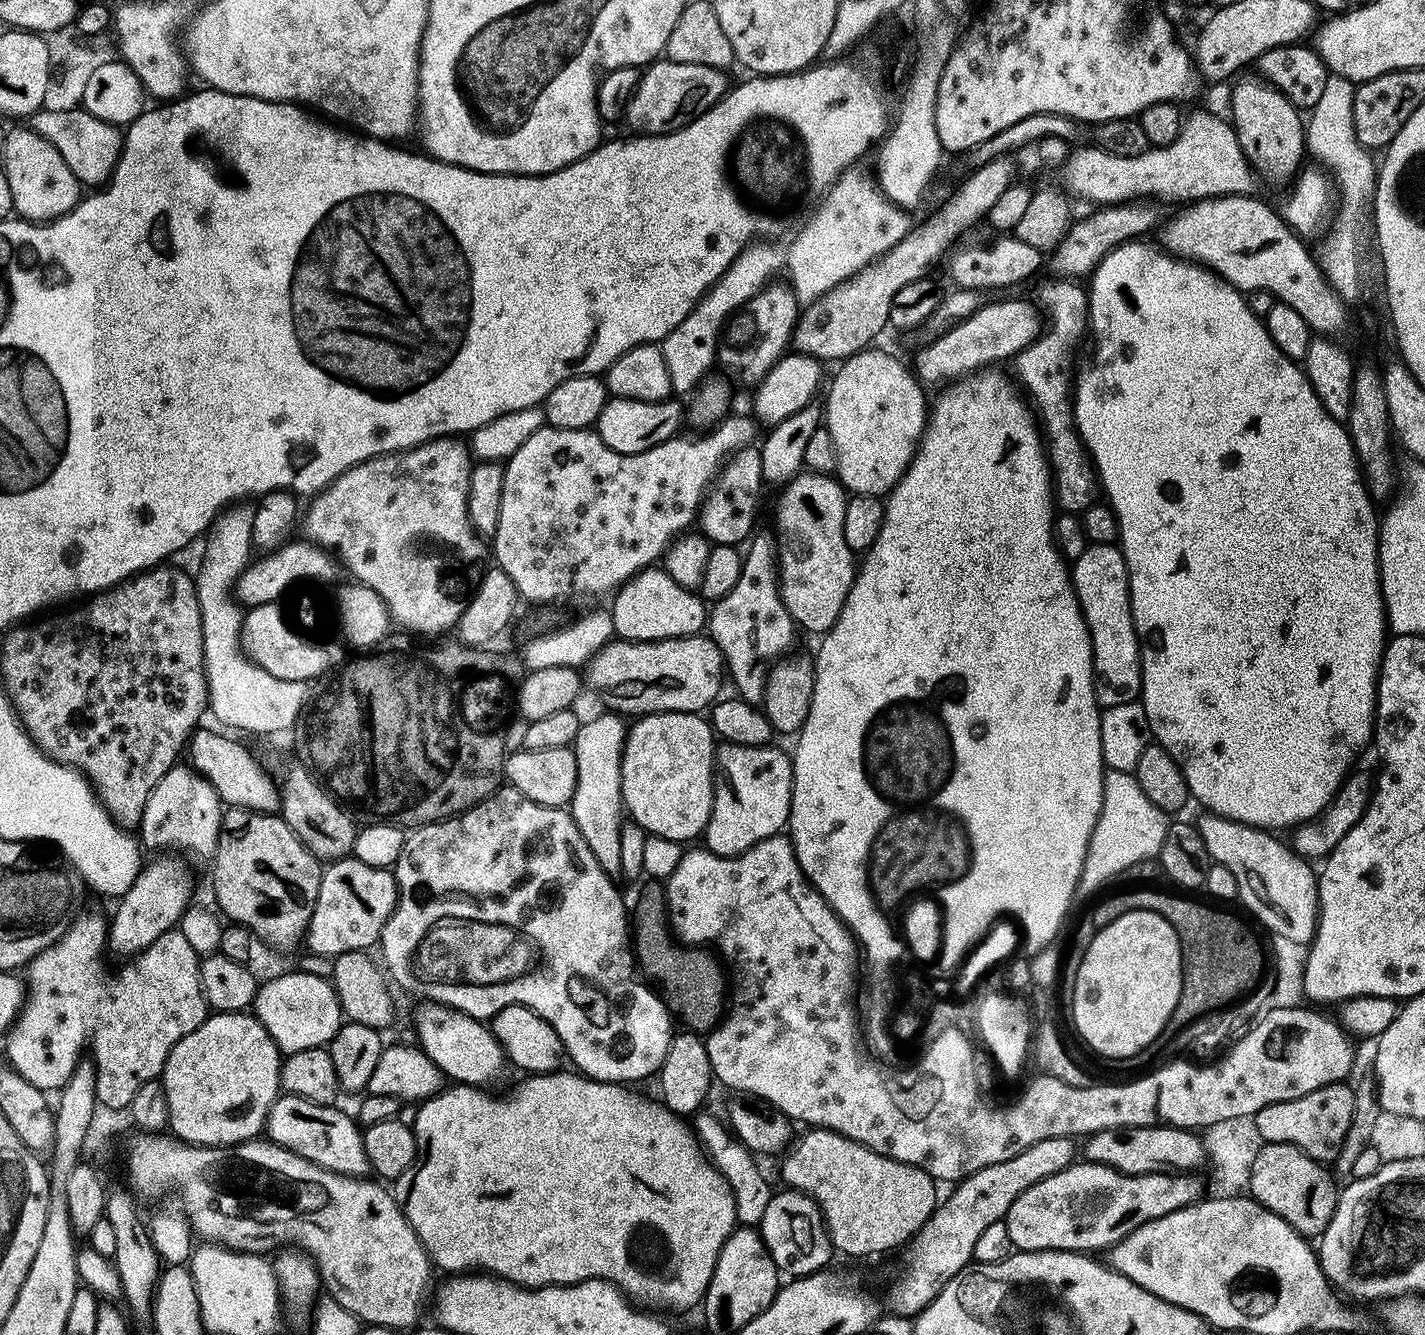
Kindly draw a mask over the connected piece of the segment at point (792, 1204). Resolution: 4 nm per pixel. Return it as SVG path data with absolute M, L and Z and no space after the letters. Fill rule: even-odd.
M795 1190L777 1191L758 1225L759 1234L781 1273L792 1278L808 1276L829 1267L828 1259L834 1256L834 1249L828 1232L824 1228L824 1217L820 1208L802 1192Z

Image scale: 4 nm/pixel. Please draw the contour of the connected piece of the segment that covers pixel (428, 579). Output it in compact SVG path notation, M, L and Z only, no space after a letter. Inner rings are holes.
M441 436L438 440L427 440L419 444L417 448L408 448L405 452L388 452L385 456L375 456L350 470L343 472L333 484L323 488L322 491L311 497L308 513L303 513L302 528L309 541L317 548L327 550L334 554L335 559L341 565L348 567L348 572L353 581L365 584L370 590L374 590L382 598L382 602L388 607L388 615L396 620L409 633L412 632L444 632L447 628L455 629L460 622L460 616L464 612L466 593L479 581L484 564L484 552L486 556L486 544L472 527L468 517L468 487L470 476L474 467L474 456L469 445L464 444L460 438Z

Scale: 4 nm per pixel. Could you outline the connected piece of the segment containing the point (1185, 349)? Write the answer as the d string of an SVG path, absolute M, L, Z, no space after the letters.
M1137 238L1110 249L1090 274L1092 288L1090 284L1087 293L1090 340L1092 336L1092 361L1085 366L1084 372L1080 373L1079 371L1075 375L1072 412L1076 415L1076 428L1080 431L1084 448L1092 458L1092 467L1096 470L1096 479L1102 489L1103 499L1112 509L1117 520L1118 547L1120 553L1124 555L1124 561L1128 567L1132 621L1136 627L1136 637L1140 639L1140 669L1142 670L1140 695L1145 708L1145 716L1148 719L1148 728L1155 743L1161 744L1170 754L1170 758L1174 758L1174 762L1178 762L1188 783L1191 799L1195 803L1197 800L1211 815L1225 816L1228 820L1253 824L1255 828L1265 830L1280 830L1276 828L1292 830L1308 820L1315 820L1328 807L1345 777L1349 775L1356 755L1367 744L1369 747L1374 736L1376 678L1380 675L1380 659L1384 657L1386 647L1386 635L1384 636L1386 613L1384 611L1384 593L1380 590L1380 565L1378 563L1378 512L1376 516L1375 510L1372 509L1374 501L1362 475L1360 461L1356 458L1356 447L1352 444L1352 437L1348 435L1347 427L1324 409L1318 394L1312 388L1312 383L1308 380L1308 373L1304 371L1303 367L1286 354L1282 354L1282 350L1278 350L1278 346L1274 346L1268 333L1268 327L1264 325L1261 317L1252 313L1245 293L1232 284L1225 284L1223 278L1204 267L1203 264L1194 264L1191 260L1181 260L1172 253L1165 252L1163 247L1157 246L1155 243L1152 245L1143 244L1144 242L1143 239Z

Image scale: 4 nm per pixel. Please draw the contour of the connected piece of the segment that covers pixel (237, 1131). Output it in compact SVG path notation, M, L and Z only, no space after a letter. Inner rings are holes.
M247 1011L216 1012L209 1015L194 1031L186 1034L186 1038L177 1042L164 1063L162 1083L166 1090L171 1135L186 1145L205 1144L209 1150L257 1139L265 1131L268 1112L282 1092L281 1063L280 1047L274 1038L270 1038L266 1026L262 1026L255 1015Z

